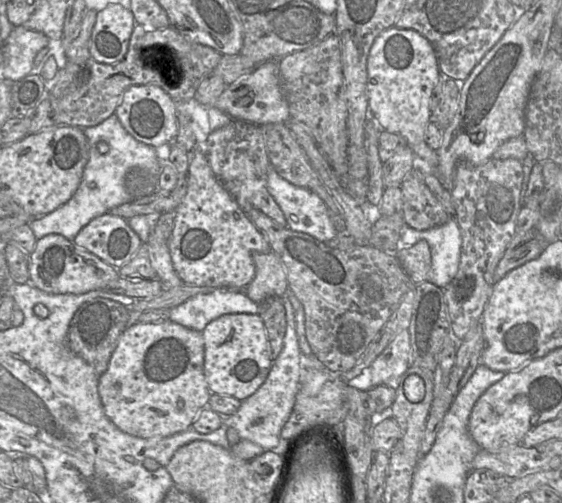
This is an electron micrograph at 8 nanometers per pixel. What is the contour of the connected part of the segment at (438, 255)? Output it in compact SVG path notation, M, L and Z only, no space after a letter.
M451 218L443 225L416 230L405 222L399 239L399 249L425 240L431 252L432 266L429 282L444 289L456 275L461 256L462 235L459 224Z

